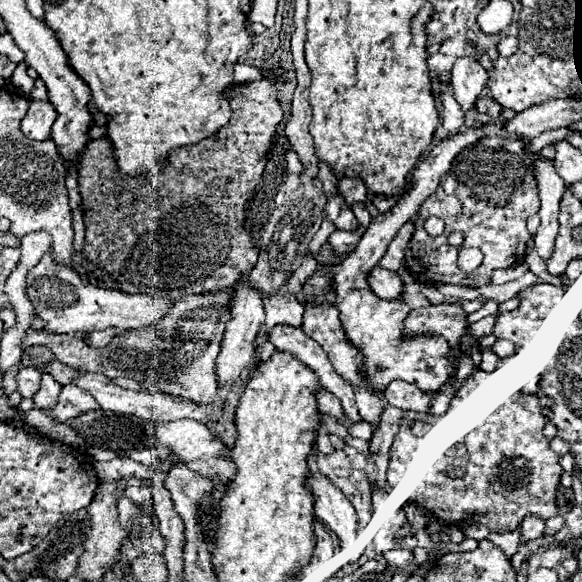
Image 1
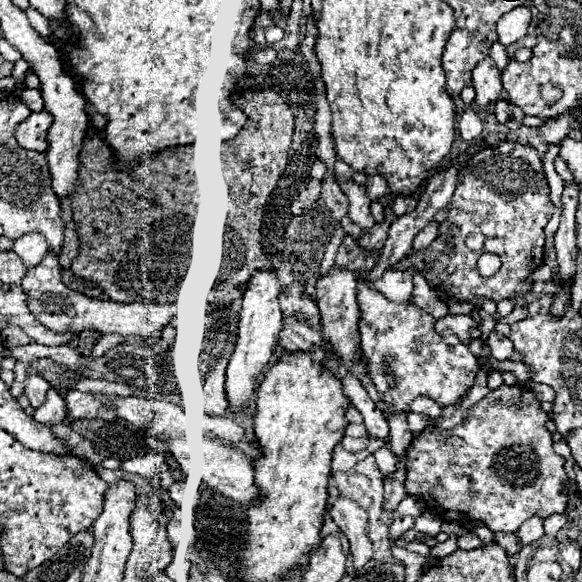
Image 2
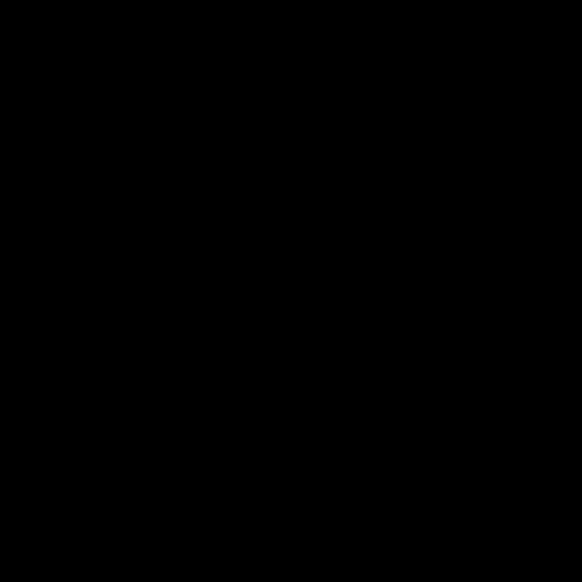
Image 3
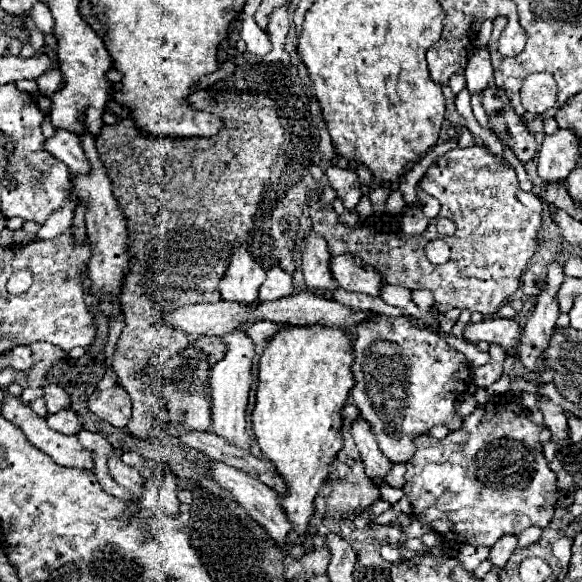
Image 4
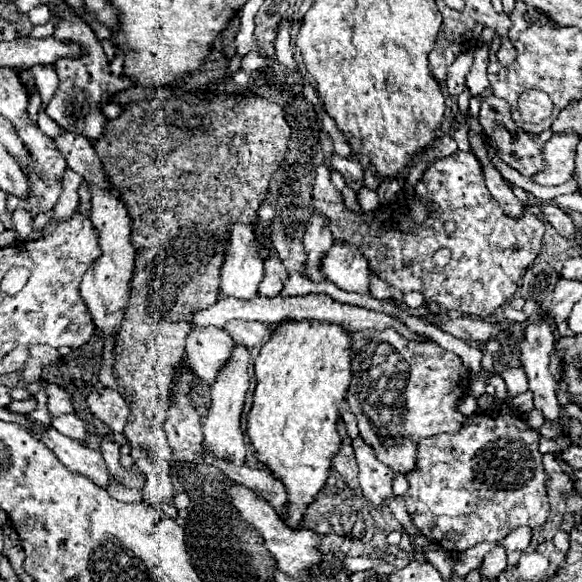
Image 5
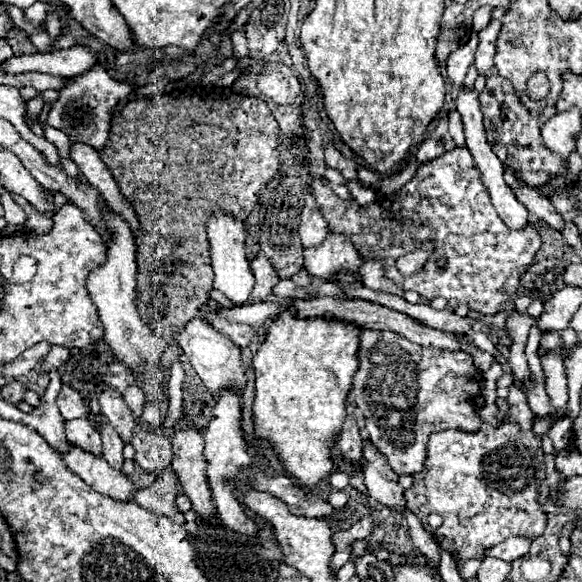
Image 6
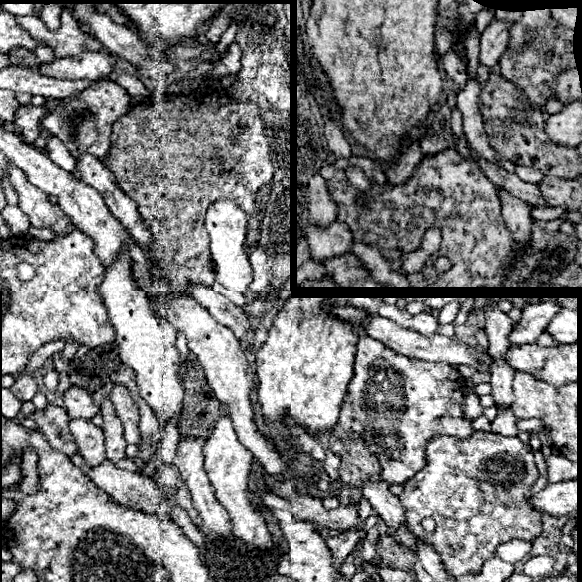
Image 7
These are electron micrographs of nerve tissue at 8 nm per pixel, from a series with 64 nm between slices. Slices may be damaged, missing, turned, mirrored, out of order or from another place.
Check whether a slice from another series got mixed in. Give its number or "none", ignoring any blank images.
none

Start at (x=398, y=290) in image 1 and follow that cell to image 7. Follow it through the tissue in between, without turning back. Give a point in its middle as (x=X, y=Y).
(x=326, y=244)

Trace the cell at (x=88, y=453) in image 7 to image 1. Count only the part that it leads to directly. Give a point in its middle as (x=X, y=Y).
(x=47, y=395)

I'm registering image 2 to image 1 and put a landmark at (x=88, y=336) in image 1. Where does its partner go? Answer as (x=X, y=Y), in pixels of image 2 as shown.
(x=85, y=342)

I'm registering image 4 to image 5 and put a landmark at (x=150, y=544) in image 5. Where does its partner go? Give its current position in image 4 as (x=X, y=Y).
(x=151, y=541)

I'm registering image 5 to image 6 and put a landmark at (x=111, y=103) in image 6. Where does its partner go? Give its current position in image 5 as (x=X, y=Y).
(x=112, y=98)

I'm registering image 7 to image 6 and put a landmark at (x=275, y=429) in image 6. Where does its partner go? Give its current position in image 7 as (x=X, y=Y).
(x=277, y=427)

